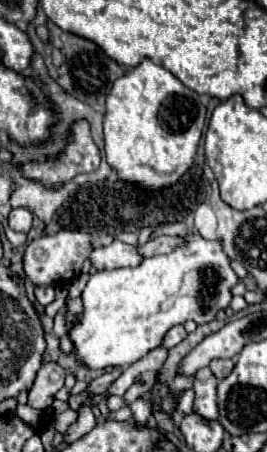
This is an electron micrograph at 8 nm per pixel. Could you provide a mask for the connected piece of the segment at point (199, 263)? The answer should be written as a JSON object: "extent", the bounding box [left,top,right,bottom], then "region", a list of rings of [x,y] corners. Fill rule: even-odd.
{"extent":[69,235,237,369],"region":[[[189,235],[185,245],[177,247],[173,253],[149,257],[139,267],[97,271],[81,293],[83,313],[69,329],[73,355],[91,369],[109,369],[117,365],[125,369],[151,349],[159,347],[163,335],[173,325],[185,323],[187,319],[193,319],[199,325],[215,319],[215,313],[229,305],[231,287],[235,283],[237,275],[229,267],[229,257],[221,243],[207,241],[201,235]],[[207,267],[213,269],[217,277],[211,295],[201,275]],[[183,283],[189,283],[189,293],[181,291]]]}

